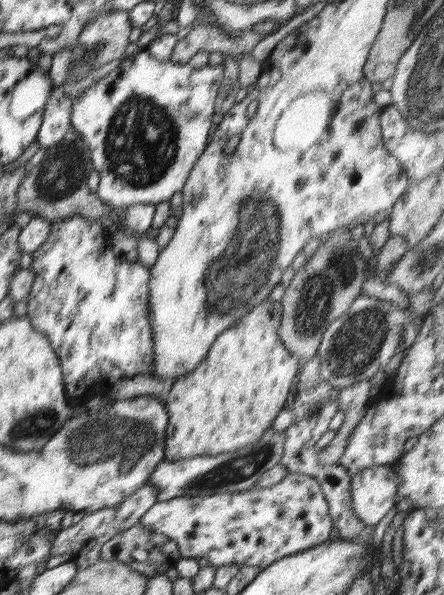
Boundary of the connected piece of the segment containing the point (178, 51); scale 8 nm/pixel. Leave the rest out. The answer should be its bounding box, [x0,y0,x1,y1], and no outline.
[170,24,264,64]

